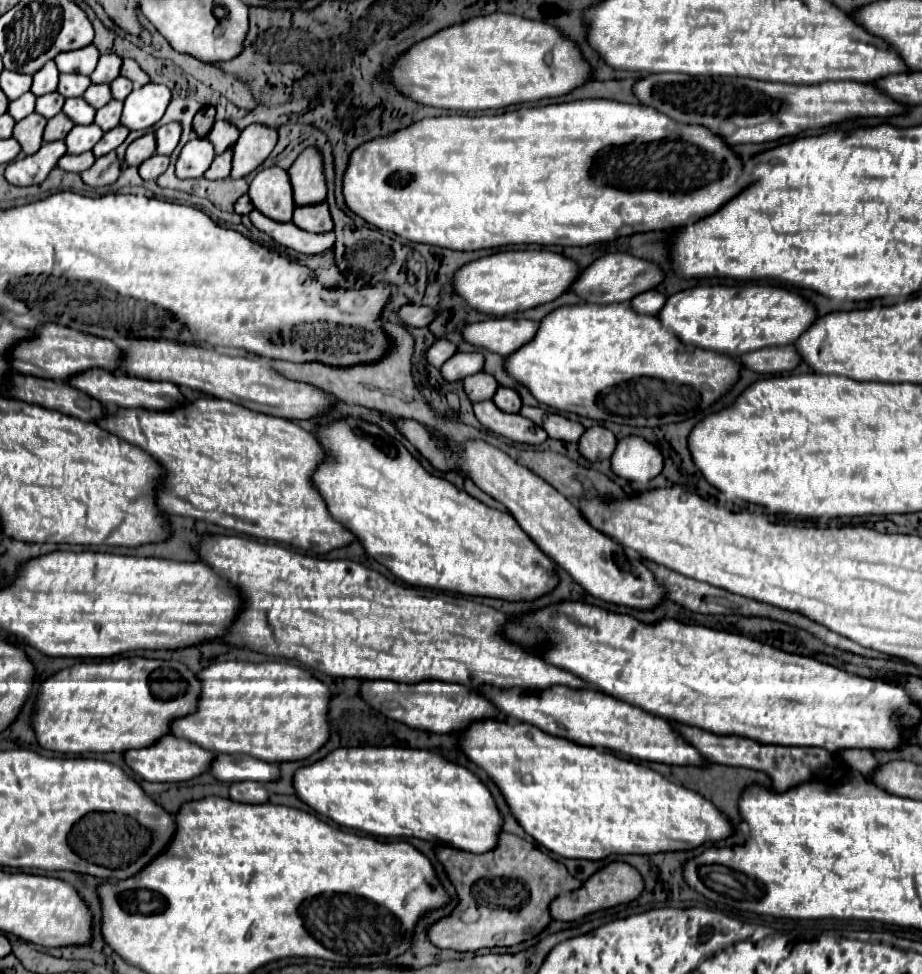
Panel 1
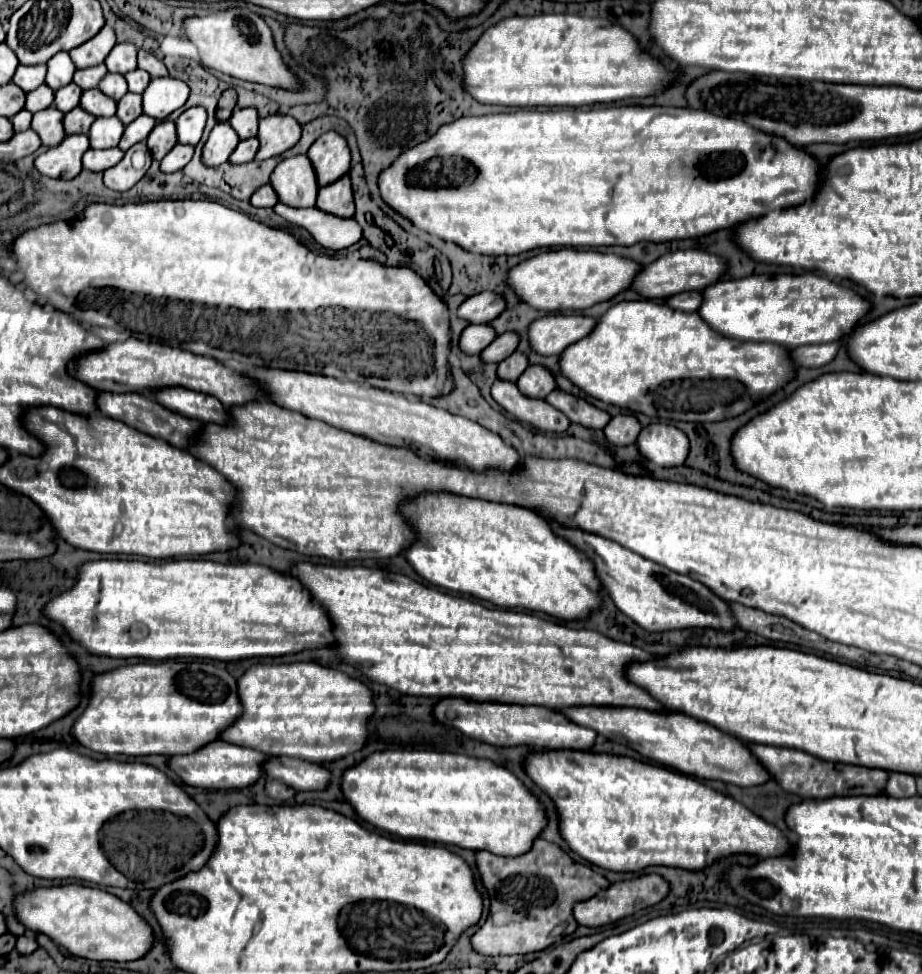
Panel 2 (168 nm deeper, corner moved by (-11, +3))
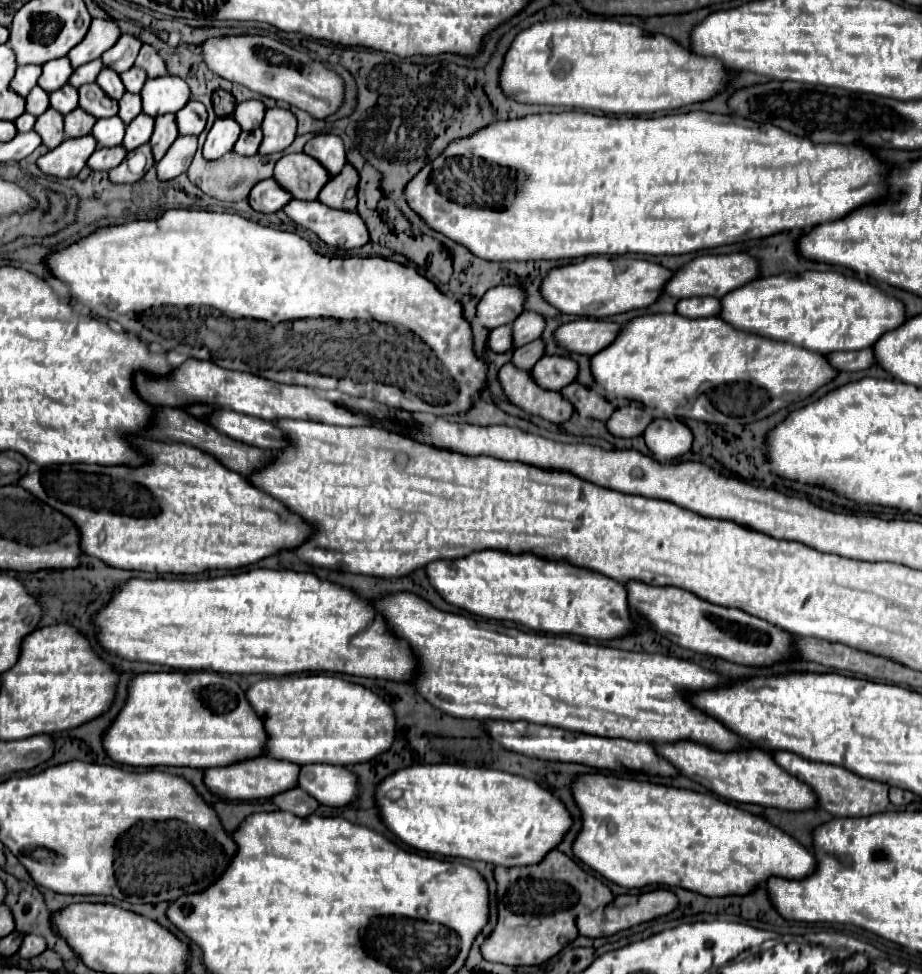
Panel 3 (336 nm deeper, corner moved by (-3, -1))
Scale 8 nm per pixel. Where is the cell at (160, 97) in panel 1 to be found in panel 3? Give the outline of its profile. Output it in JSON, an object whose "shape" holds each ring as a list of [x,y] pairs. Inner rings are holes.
{"shape":[[[167,74],[159,78],[149,78],[141,90],[141,98],[143,112],[155,118],[183,108],[191,98],[191,90],[183,78]]]}

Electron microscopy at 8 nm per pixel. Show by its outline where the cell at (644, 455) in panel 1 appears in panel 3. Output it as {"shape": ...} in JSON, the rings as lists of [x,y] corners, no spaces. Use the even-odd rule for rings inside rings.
{"shape":[[[679,418],[653,420],[643,438],[659,462],[673,462],[677,456],[689,452],[693,444],[693,432]]]}

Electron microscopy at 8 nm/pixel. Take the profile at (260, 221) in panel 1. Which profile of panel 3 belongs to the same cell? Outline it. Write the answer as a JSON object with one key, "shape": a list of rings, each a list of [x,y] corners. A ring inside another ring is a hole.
{"shape":[[[291,200],[283,212],[293,218],[297,224],[305,226],[307,230],[313,230],[323,242],[327,242],[329,246],[335,248],[361,248],[369,242],[369,232],[367,232],[367,224],[363,222],[363,218],[359,218],[357,212],[345,212],[345,210],[335,210],[329,206],[323,206],[319,200]]]}

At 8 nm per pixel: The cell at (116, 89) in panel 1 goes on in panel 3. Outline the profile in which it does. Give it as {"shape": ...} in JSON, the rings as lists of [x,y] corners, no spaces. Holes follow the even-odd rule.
{"shape":[[[133,66],[133,68],[129,68],[127,72],[121,74],[121,80],[123,80],[127,92],[135,92],[137,94],[137,92],[141,92],[141,88],[143,88],[143,84],[147,80],[147,72],[143,68]]]}

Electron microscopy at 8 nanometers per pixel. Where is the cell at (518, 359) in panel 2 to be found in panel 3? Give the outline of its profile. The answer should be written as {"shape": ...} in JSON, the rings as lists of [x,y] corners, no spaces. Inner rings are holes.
{"shape":[[[537,338],[535,342],[529,342],[527,346],[521,346],[513,352],[513,364],[521,370],[531,370],[535,366],[535,362],[539,358],[543,358],[545,354],[545,342],[541,338]]]}

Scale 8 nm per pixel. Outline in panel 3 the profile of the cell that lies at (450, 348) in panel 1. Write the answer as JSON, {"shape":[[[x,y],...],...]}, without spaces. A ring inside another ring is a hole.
{"shape":[[[511,324],[507,326],[499,326],[495,330],[491,330],[489,334],[489,348],[493,352],[513,352],[515,346],[513,346],[513,338],[511,338]]]}

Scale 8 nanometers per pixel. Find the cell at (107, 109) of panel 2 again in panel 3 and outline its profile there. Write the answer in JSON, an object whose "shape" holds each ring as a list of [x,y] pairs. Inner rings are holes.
{"shape":[[[87,84],[79,88],[79,106],[93,114],[95,118],[109,118],[119,112],[119,106],[113,98],[109,98],[99,84]]]}

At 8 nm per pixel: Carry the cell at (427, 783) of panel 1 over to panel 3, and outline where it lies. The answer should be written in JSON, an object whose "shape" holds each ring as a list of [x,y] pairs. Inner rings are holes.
{"shape":[[[429,764],[397,770],[379,784],[377,806],[389,830],[411,848],[449,858],[481,860],[495,866],[533,866],[535,862],[541,862],[545,854],[563,842],[573,826],[573,816],[565,804],[537,782],[501,770],[457,764]],[[393,792],[397,792],[399,798],[391,798]]]}

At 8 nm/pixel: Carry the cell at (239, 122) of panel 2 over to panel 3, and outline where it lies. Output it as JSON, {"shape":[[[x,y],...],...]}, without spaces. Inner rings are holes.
{"shape":[[[245,100],[237,104],[233,112],[233,118],[241,124],[245,132],[259,128],[263,122],[263,116],[265,116],[265,104],[261,100]]]}

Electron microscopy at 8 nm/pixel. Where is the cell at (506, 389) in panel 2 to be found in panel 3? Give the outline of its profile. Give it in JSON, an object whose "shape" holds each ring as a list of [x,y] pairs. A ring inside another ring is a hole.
{"shape":[[[507,362],[499,370],[499,382],[507,394],[507,398],[523,408],[529,414],[541,416],[549,422],[563,424],[571,418],[575,408],[571,402],[567,402],[557,390],[545,390],[537,382],[533,382],[531,372],[515,368],[511,362]]]}

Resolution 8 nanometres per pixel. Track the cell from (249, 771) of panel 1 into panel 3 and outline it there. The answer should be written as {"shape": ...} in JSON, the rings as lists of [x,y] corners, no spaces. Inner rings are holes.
{"shape":[[[305,764],[299,774],[299,786],[321,804],[333,808],[343,808],[359,798],[359,780],[343,766]]]}

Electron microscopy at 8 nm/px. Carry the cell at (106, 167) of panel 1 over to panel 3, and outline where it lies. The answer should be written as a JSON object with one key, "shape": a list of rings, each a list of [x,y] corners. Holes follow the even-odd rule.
{"shape":[[[123,160],[117,168],[113,168],[113,170],[109,172],[111,182],[117,182],[117,184],[131,184],[131,182],[137,182],[141,176],[143,176],[143,174],[133,174],[133,172],[129,170],[127,160]]]}

